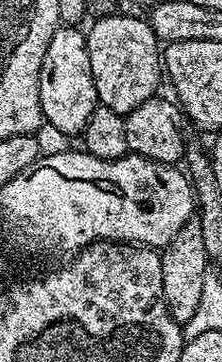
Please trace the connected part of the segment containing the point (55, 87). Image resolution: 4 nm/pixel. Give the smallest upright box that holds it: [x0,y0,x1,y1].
[39,25,100,137]

